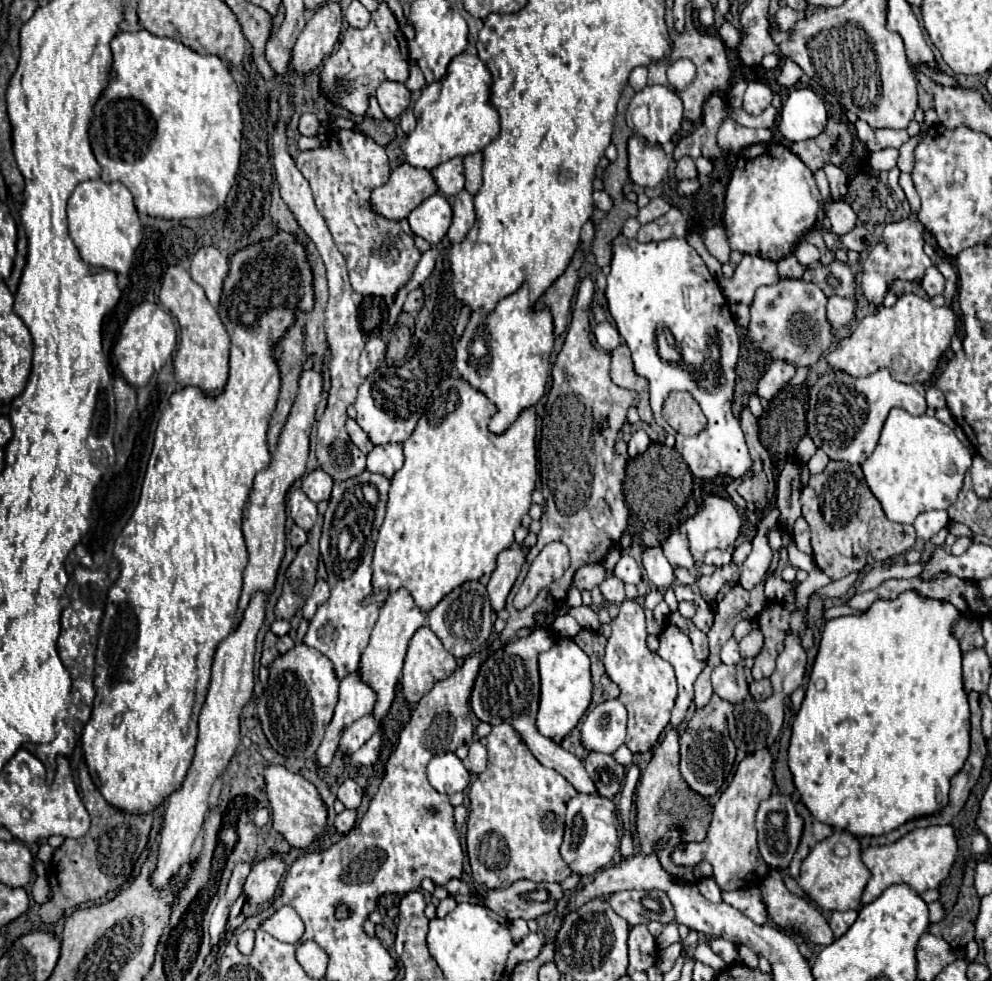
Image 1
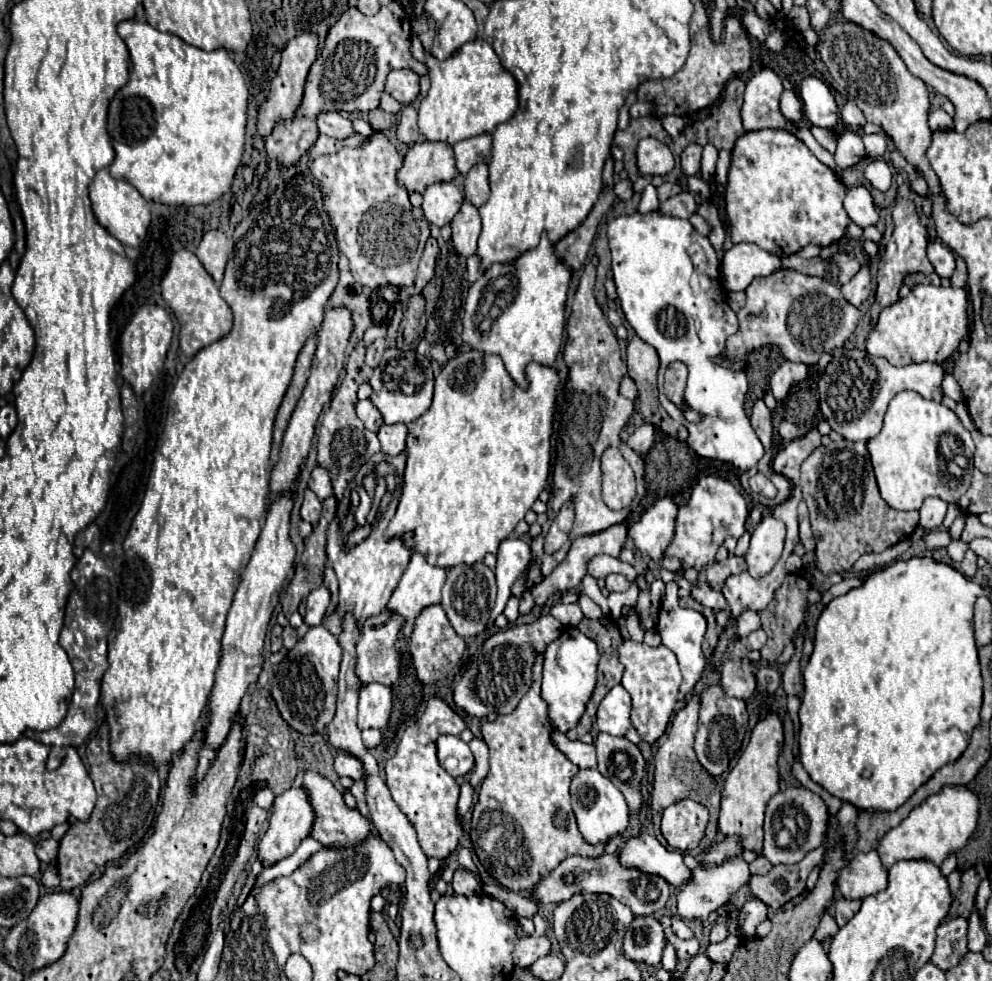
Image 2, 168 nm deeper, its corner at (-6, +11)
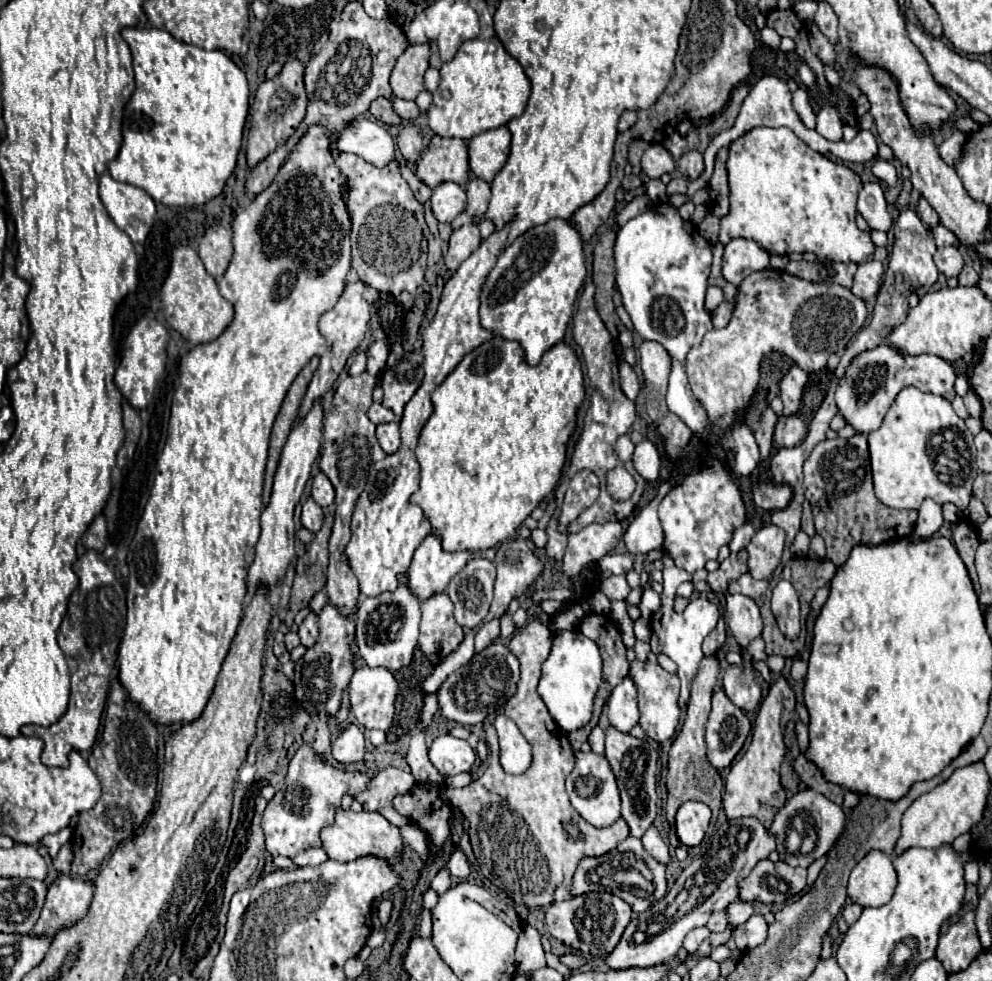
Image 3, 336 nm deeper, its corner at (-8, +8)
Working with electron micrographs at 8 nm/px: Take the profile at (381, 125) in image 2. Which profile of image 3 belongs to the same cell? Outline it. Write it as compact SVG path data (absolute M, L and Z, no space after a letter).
M376 98L370 106L370 114L376 116L386 126L400 126L402 124L402 118L394 112L392 102L388 98Z

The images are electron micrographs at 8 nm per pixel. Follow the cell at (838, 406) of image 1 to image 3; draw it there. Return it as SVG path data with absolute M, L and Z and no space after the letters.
M882 344L874 350L868 350L866 354L860 354L850 368L846 370L838 390L836 390L836 404L840 414L852 424L858 432L870 434L880 428L884 414L888 412L890 404L894 402L896 394L906 386L916 386L920 390L926 390L930 394L944 396L946 400L954 400L954 368L950 362L946 362L940 356L932 354L920 354L920 356L908 356L898 352L896 348Z

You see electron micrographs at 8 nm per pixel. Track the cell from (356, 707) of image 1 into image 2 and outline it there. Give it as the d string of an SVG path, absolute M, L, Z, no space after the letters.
M386 609L380 615L368 619L368 623L364 623L362 637L356 645L354 673L358 677L358 687L366 687L368 683L382 683L386 687L394 685L394 681L398 679L398 669L400 669L400 655L394 649L396 633L398 633L400 625L402 625L402 619Z

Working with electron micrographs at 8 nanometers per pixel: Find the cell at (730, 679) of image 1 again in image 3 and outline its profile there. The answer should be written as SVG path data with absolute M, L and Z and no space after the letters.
M752 665L730 666L724 672L724 692L744 712L754 712L762 700L762 688Z

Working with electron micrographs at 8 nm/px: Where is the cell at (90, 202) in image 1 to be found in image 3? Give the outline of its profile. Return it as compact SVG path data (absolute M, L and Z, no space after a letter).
M104 172L100 176L100 198L102 198L110 218L116 222L116 226L120 230L124 230L130 236L132 242L144 242L146 240L146 236L154 224L154 216L156 216L156 204L148 192L144 192L138 186L112 180L110 174Z

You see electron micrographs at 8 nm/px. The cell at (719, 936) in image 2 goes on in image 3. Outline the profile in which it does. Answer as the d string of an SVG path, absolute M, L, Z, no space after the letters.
M714 912L706 924L706 928L710 932L722 932L724 928L728 926L728 918L726 918L726 912Z

